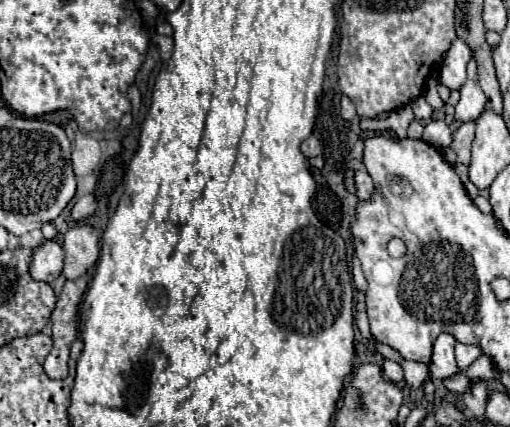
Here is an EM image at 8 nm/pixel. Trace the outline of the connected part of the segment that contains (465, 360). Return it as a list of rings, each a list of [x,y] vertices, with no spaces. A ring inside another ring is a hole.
[[[456,344],[456,362],[460,370],[466,370],[476,358],[480,356],[480,348],[478,346],[470,346],[470,344]]]

